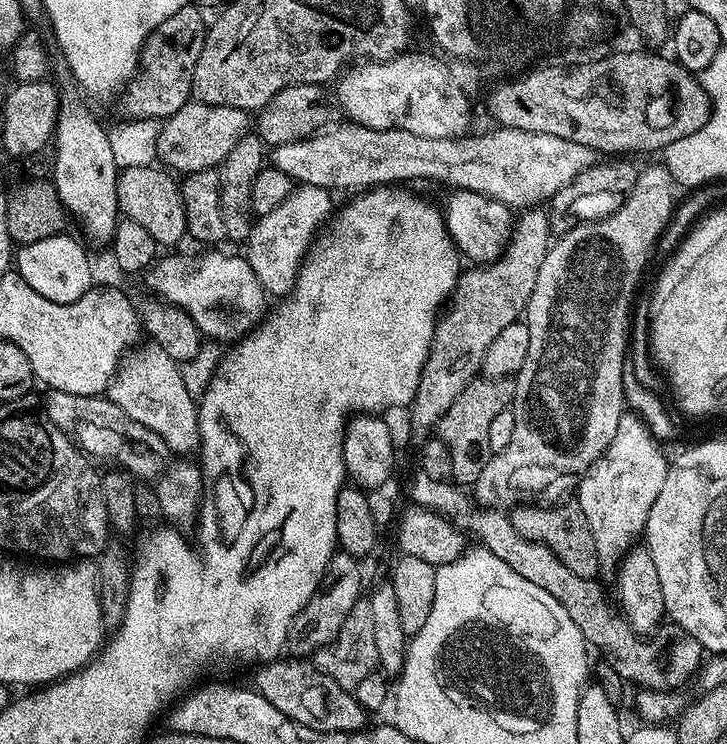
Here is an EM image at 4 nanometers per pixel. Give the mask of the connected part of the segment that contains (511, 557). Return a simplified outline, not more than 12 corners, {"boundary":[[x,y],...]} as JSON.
{"boundary":[[412,480],[411,503],[445,516],[514,574],[554,594],[625,682],[680,690],[702,660],[690,634],[639,637],[511,515],[463,487]]}

